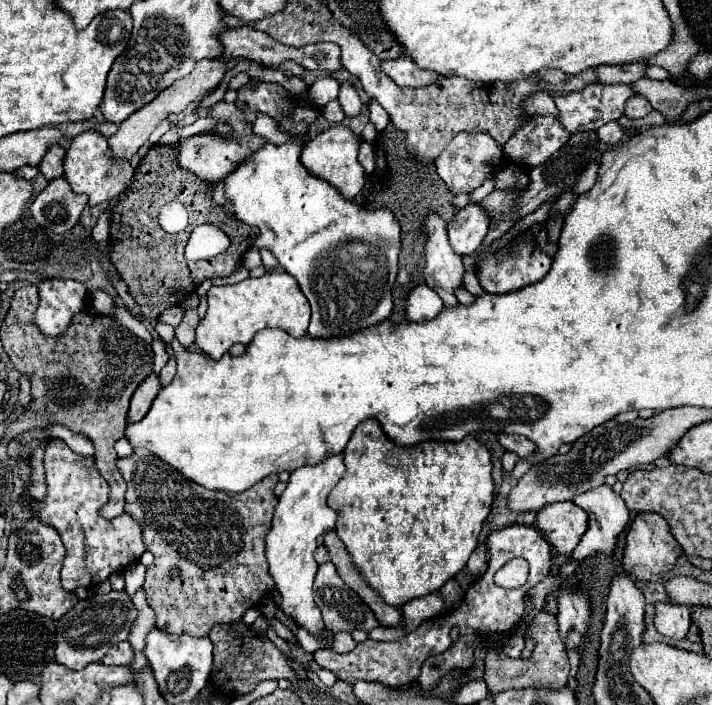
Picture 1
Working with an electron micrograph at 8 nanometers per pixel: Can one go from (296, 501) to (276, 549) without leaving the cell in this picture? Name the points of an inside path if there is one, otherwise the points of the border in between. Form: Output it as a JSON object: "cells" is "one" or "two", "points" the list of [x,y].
{"cells":"one","points":[[294,524],[280,547]]}

